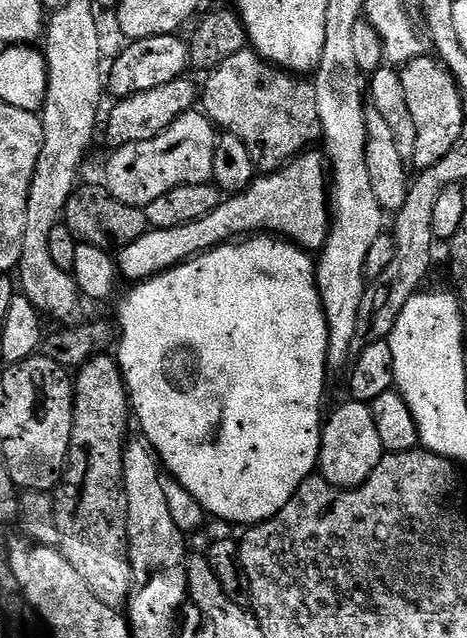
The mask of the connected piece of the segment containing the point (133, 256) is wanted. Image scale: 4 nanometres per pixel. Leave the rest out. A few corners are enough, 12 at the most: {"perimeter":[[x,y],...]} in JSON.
{"perimeter":[[312,148],[210,216],[119,251],[128,284],[249,236],[324,249],[330,170]]}

